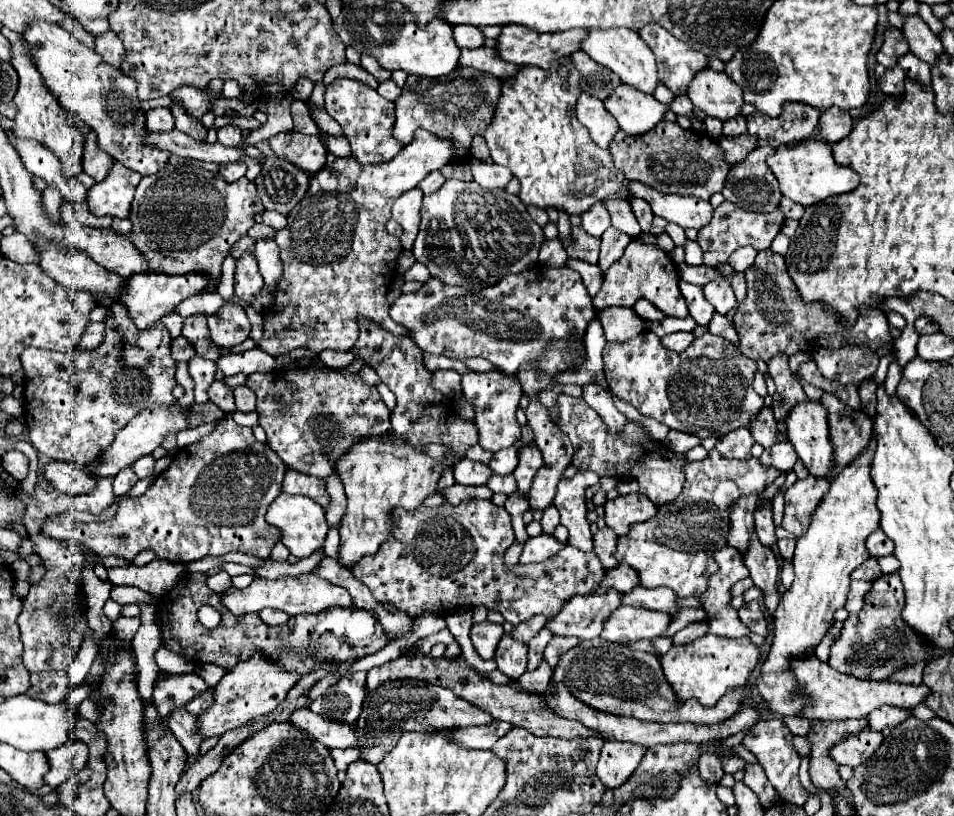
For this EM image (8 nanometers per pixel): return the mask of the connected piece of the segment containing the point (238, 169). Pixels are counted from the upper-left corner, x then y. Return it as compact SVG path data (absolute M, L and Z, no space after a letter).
M228 163L228 165L220 165L220 175L230 183L230 181L238 181L240 177L244 177L246 173L246 165L242 163Z

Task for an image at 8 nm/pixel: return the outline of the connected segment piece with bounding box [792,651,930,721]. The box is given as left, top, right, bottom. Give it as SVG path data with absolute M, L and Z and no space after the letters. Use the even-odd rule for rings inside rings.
M814 651L812 657L808 657L808 661L792 661L792 673L798 677L804 693L808 693L808 705L804 707L804 713L798 713L798 717L812 721L866 717L868 713L872 713L882 705L912 709L930 695L930 689L926 685L904 685L904 683L884 683L884 681L876 683L876 681L844 675L832 669L828 663L820 661Z

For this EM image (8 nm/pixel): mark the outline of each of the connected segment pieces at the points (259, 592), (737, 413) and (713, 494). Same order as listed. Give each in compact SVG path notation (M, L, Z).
M304 573L302 577L282 577L282 579L254 579L248 587L228 587L224 593L220 593L220 603L234 613L236 617L246 613L258 613L266 607L280 609L288 615L300 615L300 613L322 613L330 607L350 607L352 599L348 597L346 589L340 589L328 581L322 581L320 577L312 573Z
M642 331L626 343L608 343L604 349L604 373L616 397L634 405L642 415L654 417L670 429L692 433L700 439L724 437L724 433L746 427L752 419L756 419L756 415L764 407L764 399L752 387L756 371L758 365L754 359L744 357L744 353L740 353L734 343L712 333L704 333L702 337L694 339L690 347L680 353L664 349L660 345L660 339L650 331Z
M712 449L706 459L702 461L688 461L688 465L684 465L684 475L686 475L686 483L684 489L680 493L680 497L676 497L676 501L668 501L668 505L658 507L658 513L644 521L644 523L636 523L630 527L630 533L626 537L618 539L618 549L616 549L616 559L634 567L642 579L644 587L670 587L678 597L700 597L706 589L708 589L708 579L712 573L716 573L718 565L712 557L712 553L716 549L720 549L720 545L726 545L726 529L730 529L730 523L726 525L726 519L730 521L730 505L740 499L746 497L750 493L762 493L778 475L778 469L768 469L764 465L760 465L760 459L756 457L748 457L744 461L738 459L728 459L728 457L720 457L720 453L716 453L716 449Z

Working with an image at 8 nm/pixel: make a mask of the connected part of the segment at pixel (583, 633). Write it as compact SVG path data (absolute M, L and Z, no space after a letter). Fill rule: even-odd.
M614 589L604 595L576 595L554 619L548 619L546 627L554 635L574 635L580 639L600 637L604 621L620 605L620 593L616 593Z

